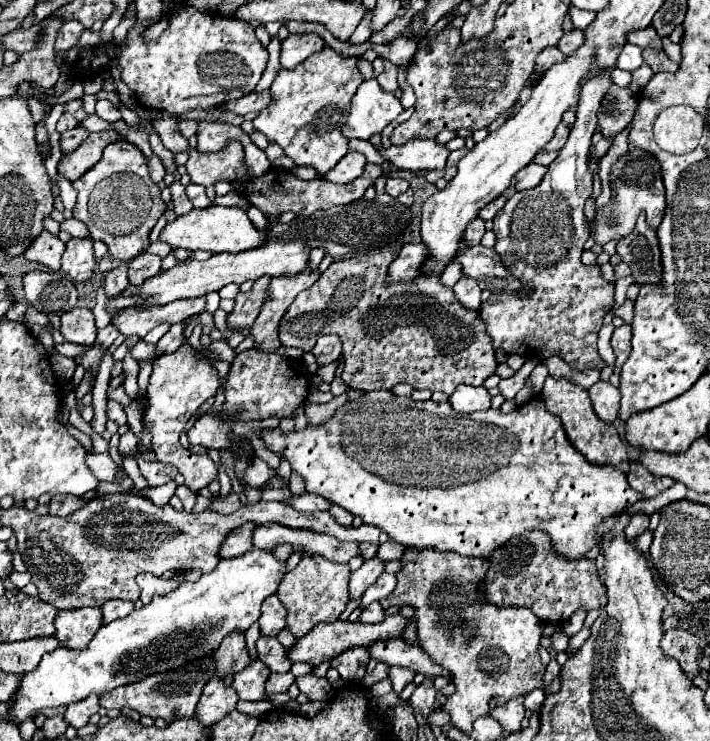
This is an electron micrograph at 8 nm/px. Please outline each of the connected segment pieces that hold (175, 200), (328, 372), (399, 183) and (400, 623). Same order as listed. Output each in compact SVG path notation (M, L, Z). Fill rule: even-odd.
M174 181L174 183L170 185L170 191L172 191L172 205L174 205L174 213L178 213L178 215L188 213L188 211L192 209L192 203L190 203L190 199L188 199L186 191L184 191L184 185L182 185L180 181Z
M332 361L332 363L328 363L328 365L320 365L318 367L318 371L316 371L316 377L318 379L322 379L322 381L326 381L326 383L332 383L332 379L334 379L334 375L336 375L336 369L338 369L338 361Z
M388 179L386 181L386 193L390 193L392 197L398 197L406 189L408 189L408 181L404 181L404 179Z
M388 615L384 621L380 623L350 623L350 621L334 621L334 623L318 623L312 631L308 631L308 635L302 635L300 639L296 639L296 643L288 649L288 659L292 663L296 661L304 661L310 665L320 665L324 661L330 661L332 657L340 655L342 651L362 645L362 647L370 647L374 641L378 639L388 639L388 637L402 637L404 627L408 625L408 619L404 619L402 615Z

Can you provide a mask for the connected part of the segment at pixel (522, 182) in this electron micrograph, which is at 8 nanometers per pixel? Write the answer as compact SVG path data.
M530 163L528 167L524 167L524 171L518 171L518 175L516 175L516 191L536 187L544 175L546 175L546 167Z

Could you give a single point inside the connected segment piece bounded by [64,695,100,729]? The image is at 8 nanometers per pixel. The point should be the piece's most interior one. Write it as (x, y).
(77, 715)

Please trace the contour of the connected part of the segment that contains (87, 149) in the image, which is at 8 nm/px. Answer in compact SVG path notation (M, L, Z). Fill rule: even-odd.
M108 129L108 131L100 131L100 133L92 133L74 153L64 155L62 161L58 163L58 171L60 175L64 175L68 181L78 179L82 173L86 173L94 163L100 161L102 157L102 149L110 143L116 143L120 139L118 131Z

